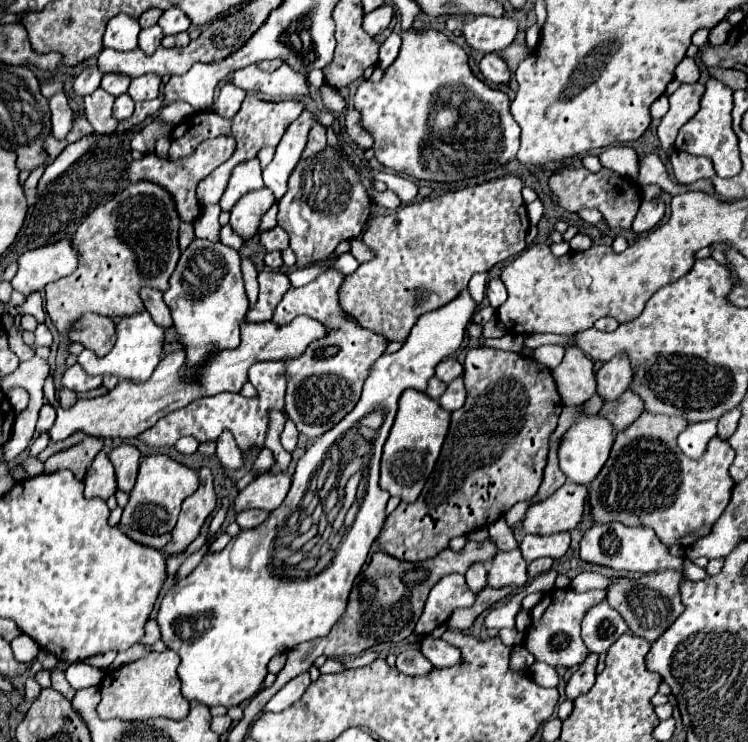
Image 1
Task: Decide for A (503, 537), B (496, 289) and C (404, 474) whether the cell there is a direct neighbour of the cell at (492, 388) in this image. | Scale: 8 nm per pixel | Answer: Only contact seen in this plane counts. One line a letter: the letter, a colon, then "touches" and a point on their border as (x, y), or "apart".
A: touches (495, 521)
B: apart
C: touches (442, 444)

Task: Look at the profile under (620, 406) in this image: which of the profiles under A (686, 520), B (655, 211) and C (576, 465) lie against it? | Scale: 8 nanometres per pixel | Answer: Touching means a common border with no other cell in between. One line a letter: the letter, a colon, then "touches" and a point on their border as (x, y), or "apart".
A: touches (631, 423)
B: apart
C: touches (608, 421)

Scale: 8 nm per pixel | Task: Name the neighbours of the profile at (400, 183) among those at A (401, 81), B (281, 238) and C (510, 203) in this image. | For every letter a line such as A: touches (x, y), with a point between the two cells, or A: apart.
A: touches (401, 174)
B: apart
C: touches (410, 202)

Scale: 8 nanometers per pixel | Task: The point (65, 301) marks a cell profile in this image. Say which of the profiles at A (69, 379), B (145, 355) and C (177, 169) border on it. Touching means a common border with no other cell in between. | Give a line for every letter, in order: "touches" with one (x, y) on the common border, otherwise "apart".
A: apart
B: touches (130, 314)
C: touches (163, 190)

